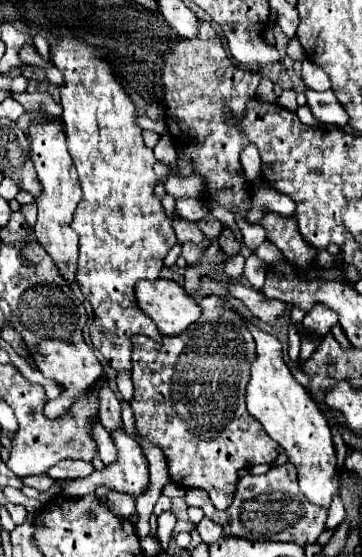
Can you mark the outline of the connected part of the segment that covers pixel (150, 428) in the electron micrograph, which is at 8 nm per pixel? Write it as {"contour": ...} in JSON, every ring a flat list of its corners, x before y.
{"contour":[[216,295,204,297,198,321,180,335,164,335,160,343,146,335,132,337,134,397,130,401,138,435,164,451,170,479,184,489,204,489,216,509,228,509,234,501,240,469,274,461,280,447,246,413,244,391,254,339,238,313,222,309,222,303]]}

